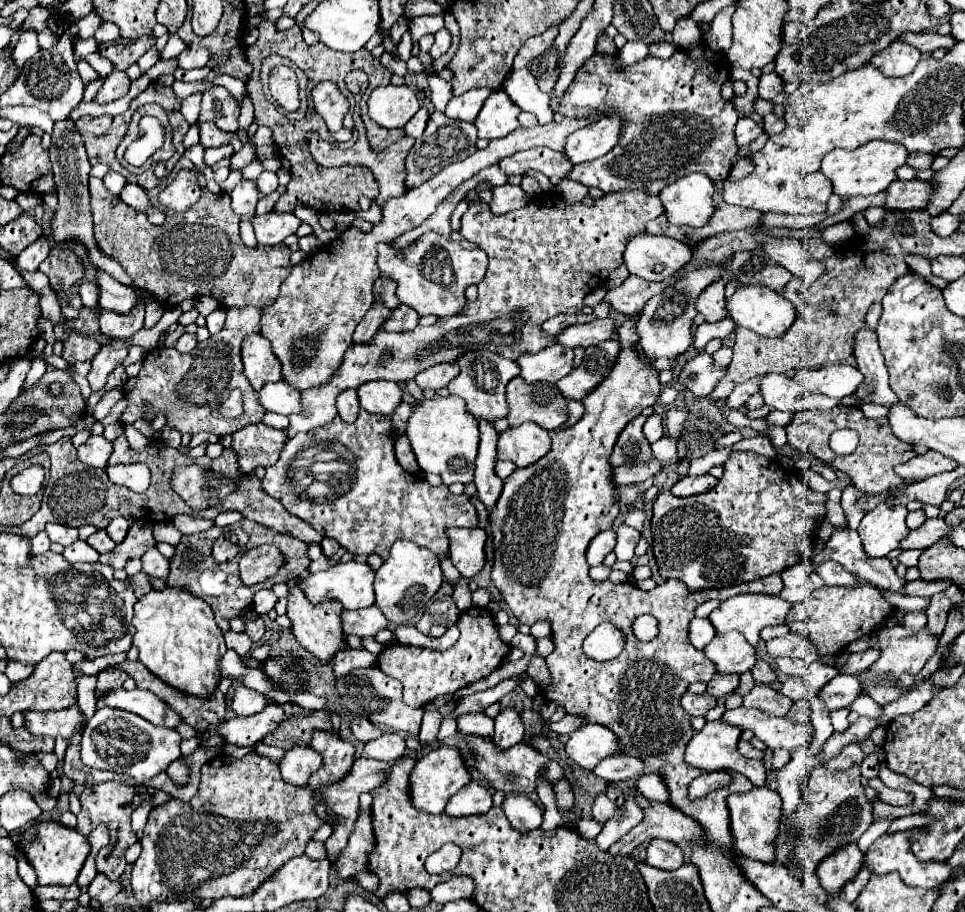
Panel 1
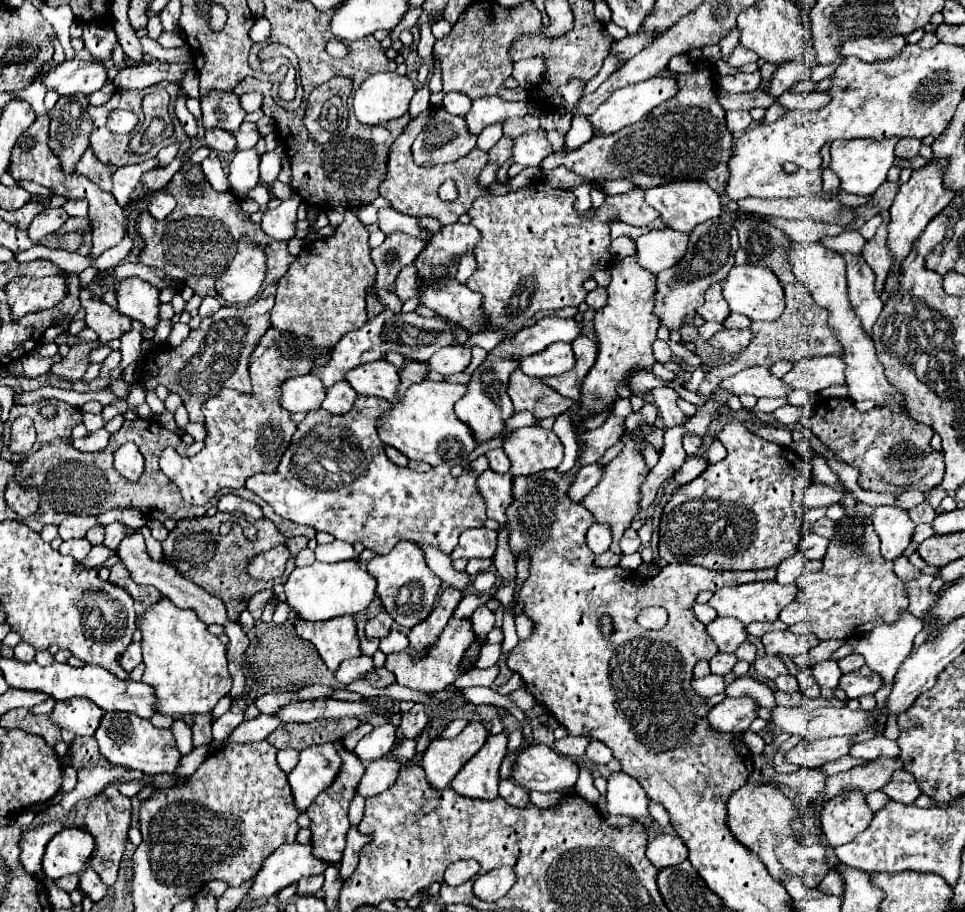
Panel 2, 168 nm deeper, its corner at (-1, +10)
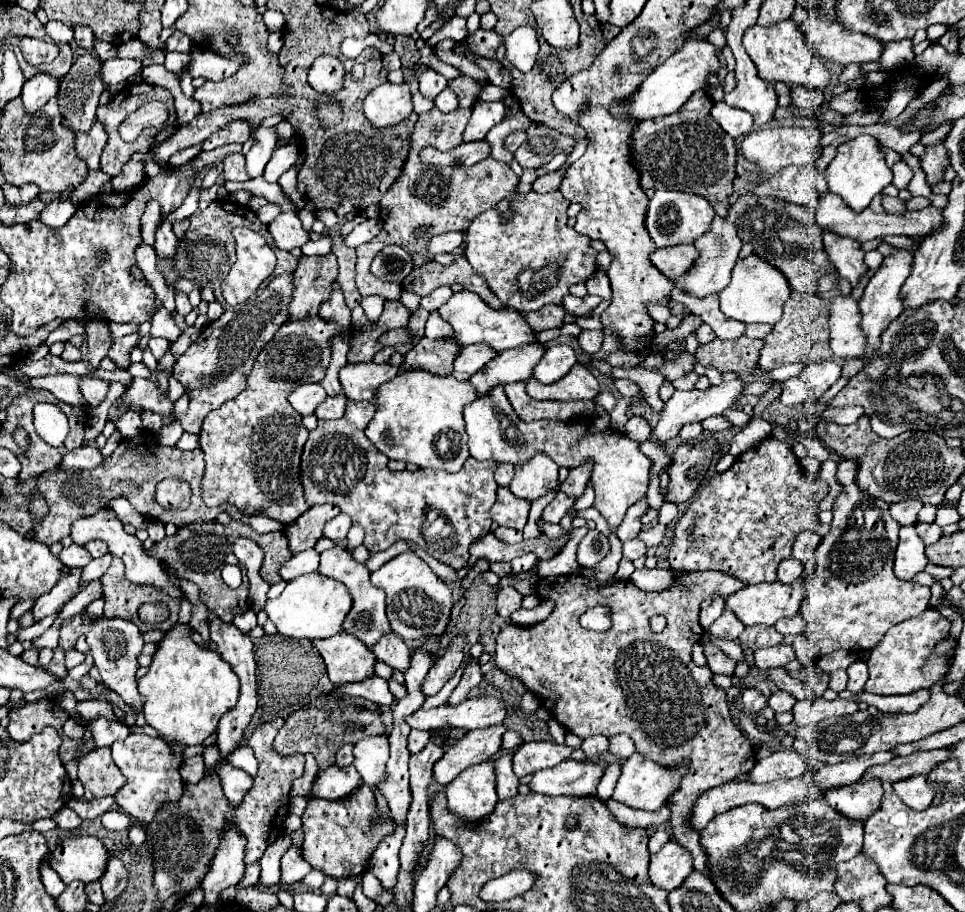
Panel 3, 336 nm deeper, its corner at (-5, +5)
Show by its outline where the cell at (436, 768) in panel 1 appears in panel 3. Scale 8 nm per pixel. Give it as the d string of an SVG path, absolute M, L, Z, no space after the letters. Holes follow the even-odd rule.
M490 726L484 730L470 730L462 740L444 752L444 756L434 764L434 780L442 786L450 784L468 766L492 760L500 746L506 726Z

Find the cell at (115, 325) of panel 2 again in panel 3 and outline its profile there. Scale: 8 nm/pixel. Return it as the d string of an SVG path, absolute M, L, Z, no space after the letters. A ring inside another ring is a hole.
M128 334L120 340L114 340L110 352L108 352L108 358L120 368L120 370L126 370L132 362L130 362L130 352L132 348L138 346L138 334Z

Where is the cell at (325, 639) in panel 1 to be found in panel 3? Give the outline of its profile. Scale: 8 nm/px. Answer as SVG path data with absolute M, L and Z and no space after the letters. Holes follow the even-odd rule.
M340 632L328 640L316 640L314 646L324 658L328 678L334 686L344 686L348 682L362 682L374 676L376 658L354 636Z

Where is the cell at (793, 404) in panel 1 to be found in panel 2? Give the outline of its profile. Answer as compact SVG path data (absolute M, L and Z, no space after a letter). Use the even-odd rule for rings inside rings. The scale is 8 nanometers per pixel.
M748 367L734 377L724 379L720 387L736 395L750 393L756 397L788 397L790 393L790 387L784 383L784 379L772 375L770 367Z

